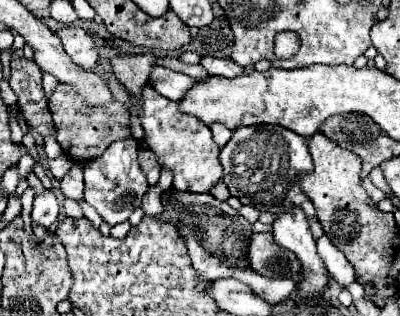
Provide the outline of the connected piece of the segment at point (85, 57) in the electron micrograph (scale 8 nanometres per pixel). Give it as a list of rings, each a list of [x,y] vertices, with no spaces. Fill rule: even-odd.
[[[67,26],[57,32],[65,52],[71,56],[71,60],[83,68],[93,68],[99,62],[99,52],[95,40],[79,26]]]

